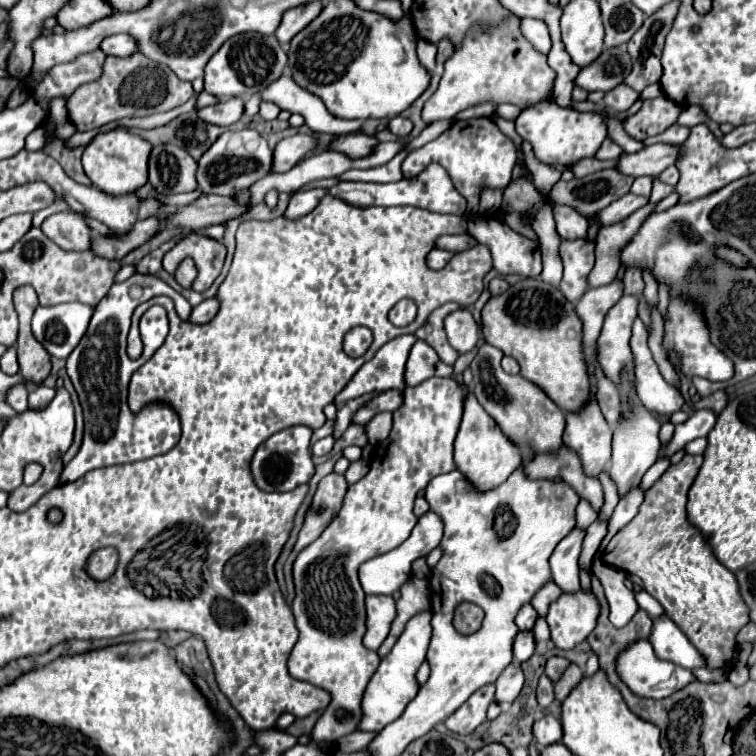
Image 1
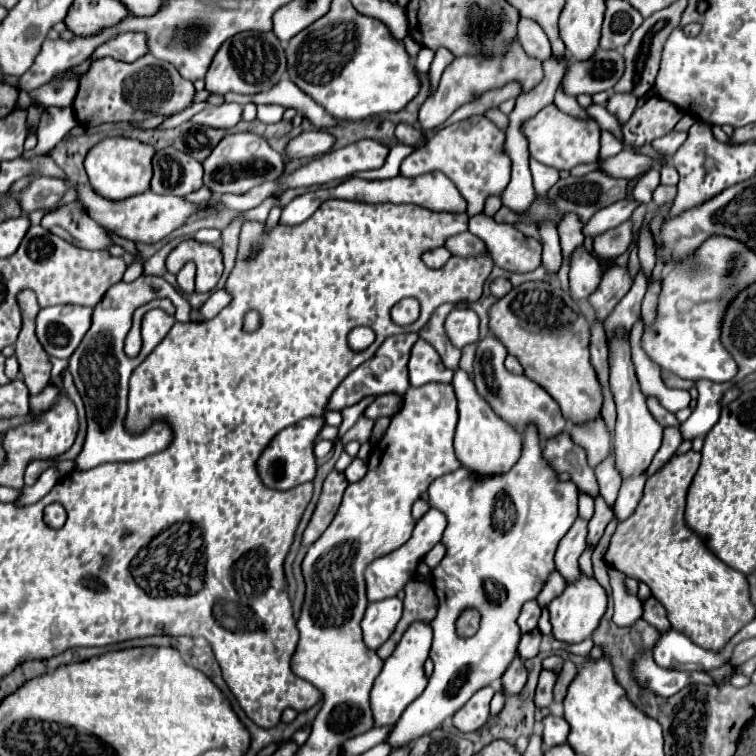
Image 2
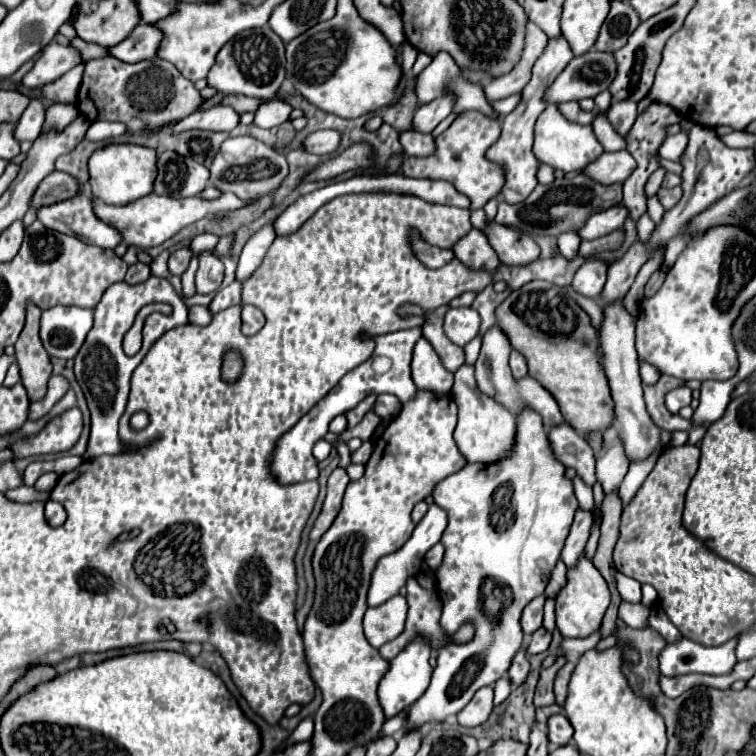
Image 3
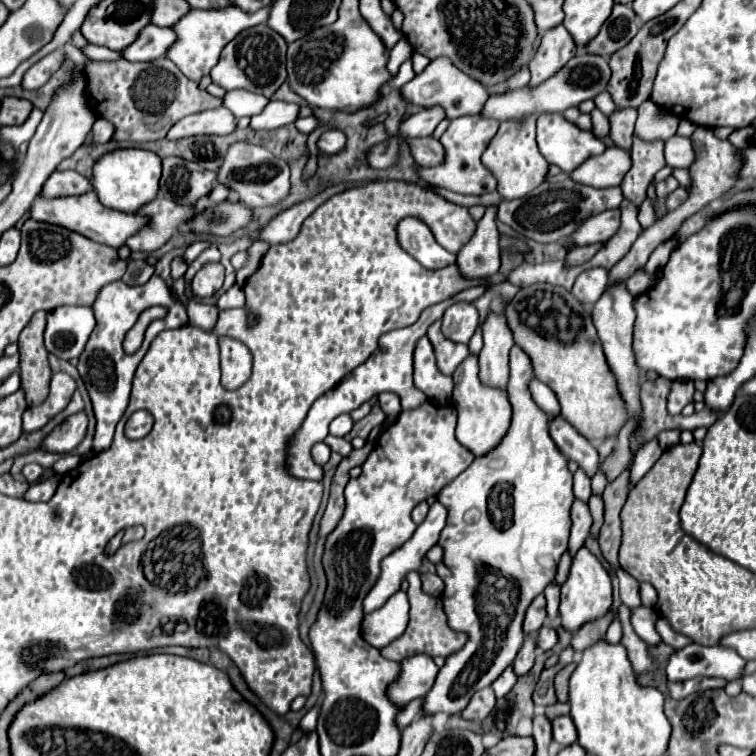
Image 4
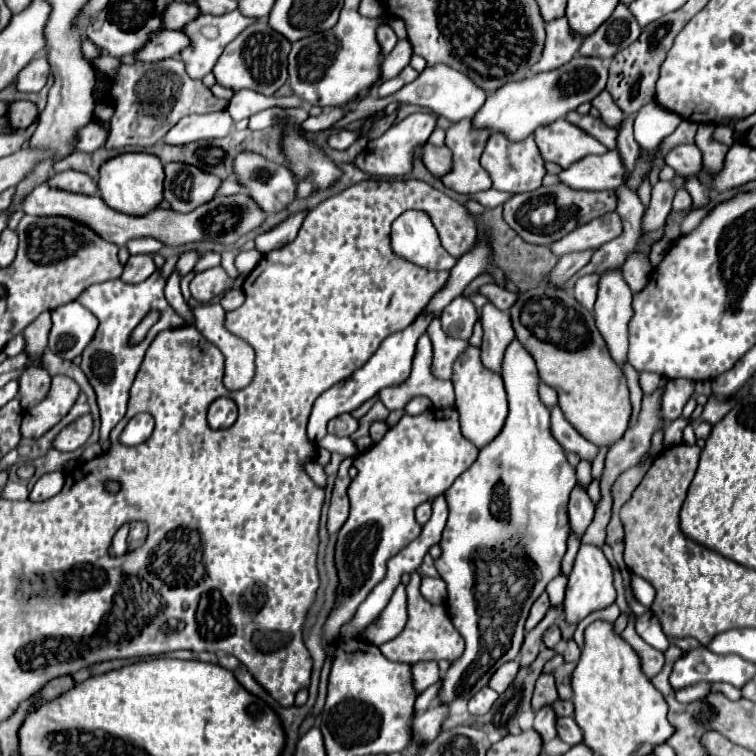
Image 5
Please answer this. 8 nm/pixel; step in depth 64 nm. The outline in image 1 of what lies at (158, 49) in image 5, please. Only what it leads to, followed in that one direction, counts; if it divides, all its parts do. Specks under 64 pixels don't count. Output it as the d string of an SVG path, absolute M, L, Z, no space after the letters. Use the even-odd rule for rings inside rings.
M116 34L116 36L104 38L100 48L108 56L130 56L136 52L136 42L132 40L130 34Z

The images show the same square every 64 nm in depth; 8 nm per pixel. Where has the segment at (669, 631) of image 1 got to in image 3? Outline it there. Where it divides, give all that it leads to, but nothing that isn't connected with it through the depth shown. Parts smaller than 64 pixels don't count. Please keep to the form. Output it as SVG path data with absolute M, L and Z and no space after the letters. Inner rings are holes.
M680 638L676 642L668 642L664 650L660 650L658 654L660 672L664 676L678 676L692 672L728 674L736 664L734 648L736 648L736 638L714 648Z

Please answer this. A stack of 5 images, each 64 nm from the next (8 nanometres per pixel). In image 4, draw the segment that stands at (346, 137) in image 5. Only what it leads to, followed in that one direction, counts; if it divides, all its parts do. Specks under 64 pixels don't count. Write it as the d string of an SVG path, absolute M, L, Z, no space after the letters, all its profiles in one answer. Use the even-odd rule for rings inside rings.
M326 130L320 134L316 146L318 150L322 150L324 154L336 154L338 150L342 150L346 144L346 136L340 130Z

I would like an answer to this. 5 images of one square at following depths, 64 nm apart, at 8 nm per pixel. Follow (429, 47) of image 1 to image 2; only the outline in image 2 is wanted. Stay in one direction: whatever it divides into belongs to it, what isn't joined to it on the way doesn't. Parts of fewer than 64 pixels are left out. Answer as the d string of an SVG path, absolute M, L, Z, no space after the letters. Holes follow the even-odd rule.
M422 46L420 52L418 52L418 56L416 56L416 70L420 72L422 78L428 76L428 70L430 70L432 58L434 58L434 50L428 50L426 46Z

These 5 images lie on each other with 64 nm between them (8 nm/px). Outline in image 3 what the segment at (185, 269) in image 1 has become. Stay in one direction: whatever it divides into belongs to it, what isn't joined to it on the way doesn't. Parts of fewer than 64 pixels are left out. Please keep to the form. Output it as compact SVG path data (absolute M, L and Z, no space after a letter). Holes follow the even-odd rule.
M192 258L190 260L190 266L186 268L186 272L180 276L180 280L182 280L182 290L184 290L184 296L186 298L190 298L196 290L194 290L194 274L196 274L196 270L198 270L198 260L196 258Z

